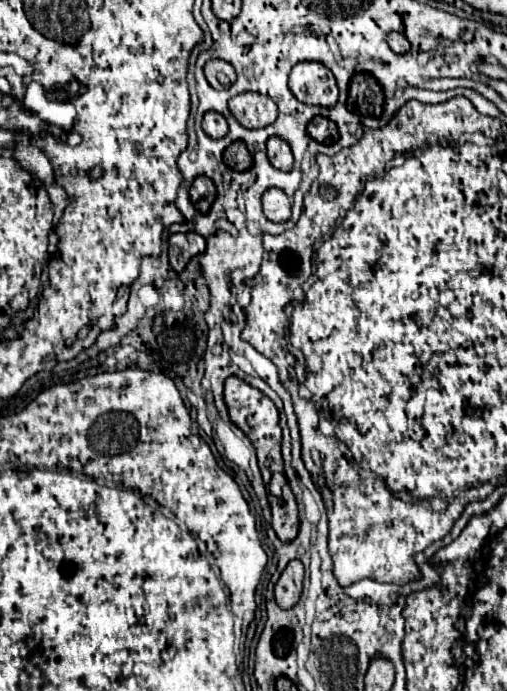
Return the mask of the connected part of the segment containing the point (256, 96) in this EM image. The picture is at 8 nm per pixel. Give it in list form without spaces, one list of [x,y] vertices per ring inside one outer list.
[[[243,92],[229,100],[229,110],[245,128],[263,128],[275,122],[277,104],[259,92]]]

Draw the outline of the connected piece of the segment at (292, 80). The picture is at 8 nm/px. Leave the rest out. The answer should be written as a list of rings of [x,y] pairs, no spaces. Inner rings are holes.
[[[299,62],[289,74],[289,88],[301,102],[315,106],[335,106],[339,88],[333,72],[321,62]]]

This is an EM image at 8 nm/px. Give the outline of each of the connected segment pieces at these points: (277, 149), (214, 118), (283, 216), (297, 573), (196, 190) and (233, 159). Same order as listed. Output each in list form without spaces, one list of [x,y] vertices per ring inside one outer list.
[[[271,136],[271,138],[267,140],[267,158],[269,158],[269,162],[271,162],[275,168],[279,168],[279,170],[283,170],[283,172],[289,172],[289,170],[293,168],[291,148],[289,148],[289,144],[287,144],[283,138],[279,138],[279,136]]]
[[[205,112],[203,130],[211,138],[223,138],[223,134],[227,134],[229,126],[227,126],[227,120],[219,112]]]
[[[269,188],[263,194],[263,212],[271,222],[287,222],[291,218],[291,202],[279,188]]]
[[[291,560],[275,584],[277,604],[283,608],[295,606],[295,602],[299,602],[301,588],[303,588],[303,564],[301,560]]]
[[[197,176],[195,182],[191,184],[191,202],[195,204],[195,208],[199,212],[209,212],[215,196],[217,196],[217,190],[215,190],[215,184],[207,178],[207,176]]]
[[[237,140],[237,142],[233,142],[231,146],[225,148],[225,152],[223,152],[223,162],[225,162],[229,168],[239,170],[239,172],[249,170],[249,168],[253,166],[253,158],[251,158],[245,142],[241,142],[241,140]]]

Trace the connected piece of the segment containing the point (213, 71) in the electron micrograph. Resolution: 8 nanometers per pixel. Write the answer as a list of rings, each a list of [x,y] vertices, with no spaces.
[[[209,60],[207,64],[205,64],[205,76],[207,76],[207,80],[209,80],[209,84],[213,86],[213,88],[217,88],[217,90],[223,90],[225,86],[217,80],[217,74],[219,72],[223,72],[227,78],[229,78],[229,82],[235,82],[235,70],[233,70],[233,66],[229,64],[229,62],[225,62],[225,60]]]

